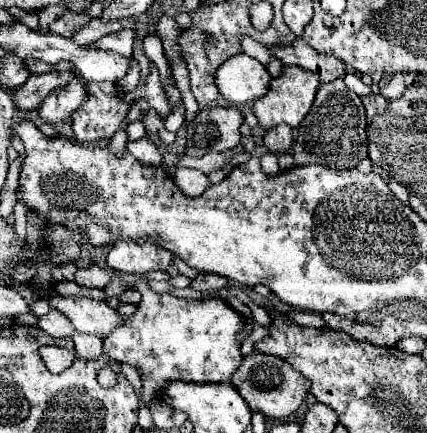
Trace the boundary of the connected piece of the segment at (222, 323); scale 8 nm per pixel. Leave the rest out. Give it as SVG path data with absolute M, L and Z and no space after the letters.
M139 276L136 282L136 289L142 294L142 300L138 302L138 308L132 316L124 320L122 326L114 328L106 340L104 340L104 354L114 358L116 362L130 364L132 368L138 370L142 378L142 402L150 406L154 398L162 394L168 382L178 380L178 382L196 382L196 384L206 384L206 382L230 382L230 376L238 366L242 364L242 354L238 346L238 332L244 328L244 318L232 310L228 304L224 304L218 298L210 300L184 300L176 298L172 294L158 294L148 288L147 280L144 276Z

